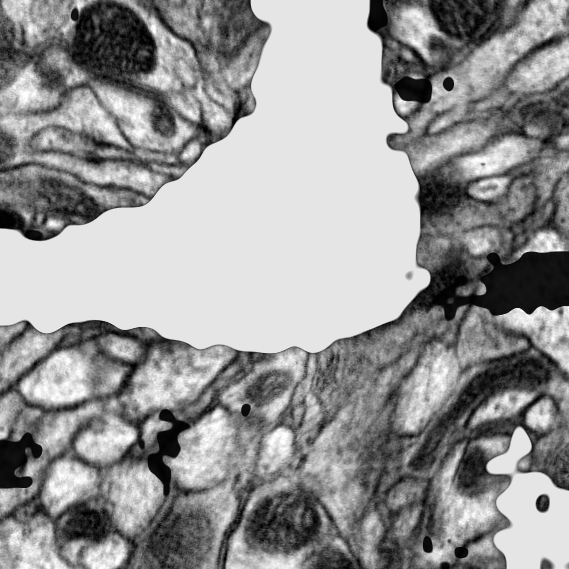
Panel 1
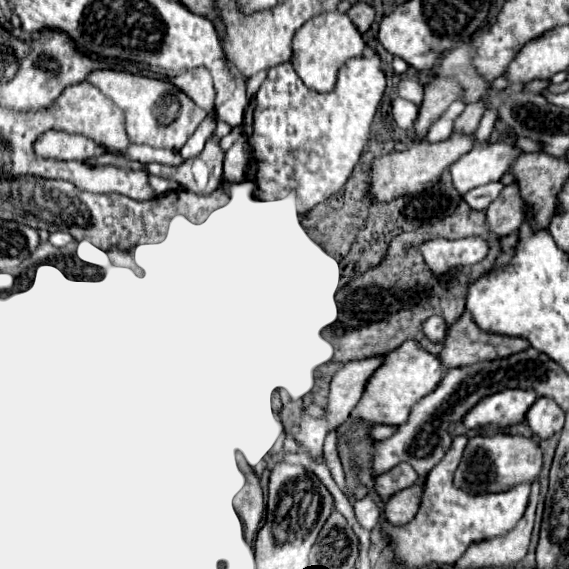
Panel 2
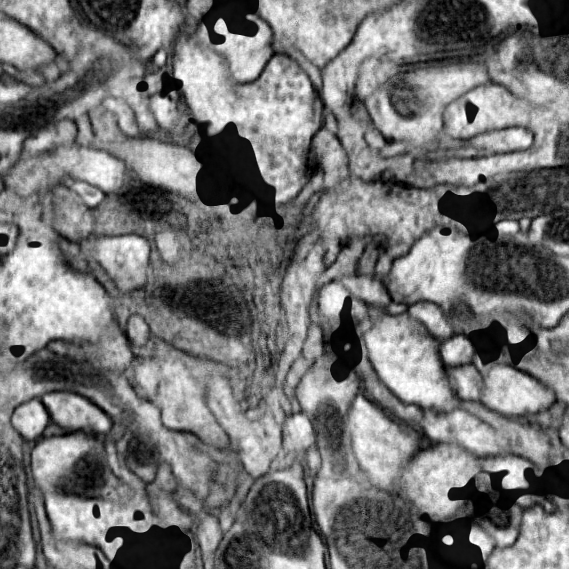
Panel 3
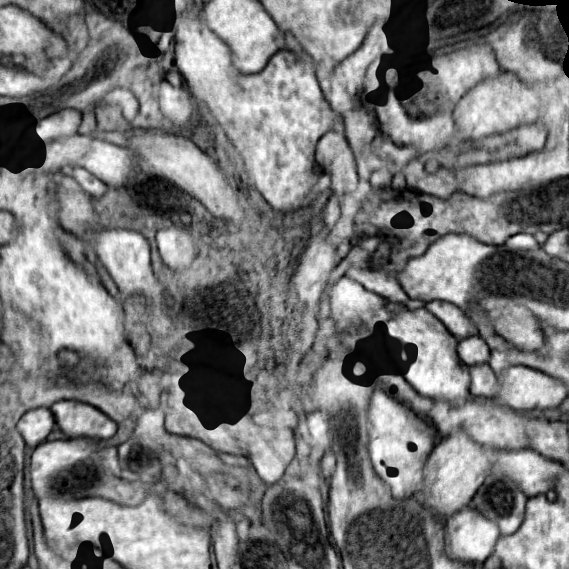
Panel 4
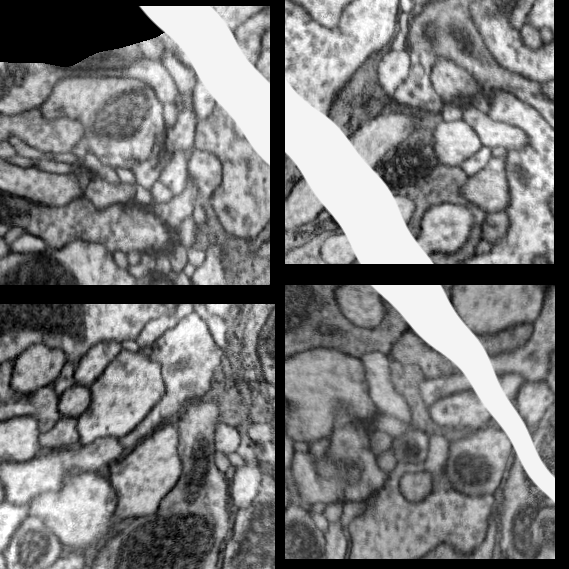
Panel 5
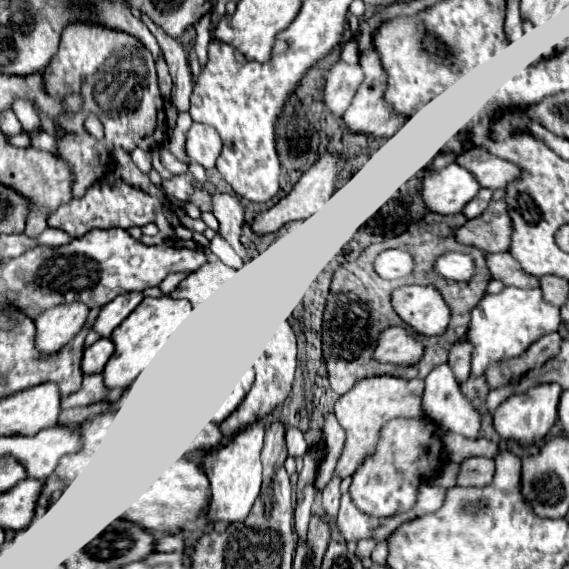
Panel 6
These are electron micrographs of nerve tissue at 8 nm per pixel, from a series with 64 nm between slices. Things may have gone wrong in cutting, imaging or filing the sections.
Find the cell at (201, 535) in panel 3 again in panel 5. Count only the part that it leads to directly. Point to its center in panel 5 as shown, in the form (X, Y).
(337, 544)

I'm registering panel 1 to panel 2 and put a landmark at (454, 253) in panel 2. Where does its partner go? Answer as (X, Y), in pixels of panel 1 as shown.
(454, 246)

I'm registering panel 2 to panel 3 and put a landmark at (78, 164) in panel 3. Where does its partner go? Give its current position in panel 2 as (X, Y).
(489, 167)

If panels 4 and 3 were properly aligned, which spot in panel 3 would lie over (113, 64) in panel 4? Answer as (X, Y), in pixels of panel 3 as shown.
(105, 74)

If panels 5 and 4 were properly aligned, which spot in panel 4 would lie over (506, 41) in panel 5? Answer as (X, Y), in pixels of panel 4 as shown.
(59, 61)

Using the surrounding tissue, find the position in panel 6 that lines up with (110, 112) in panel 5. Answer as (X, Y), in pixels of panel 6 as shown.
(111, 78)

